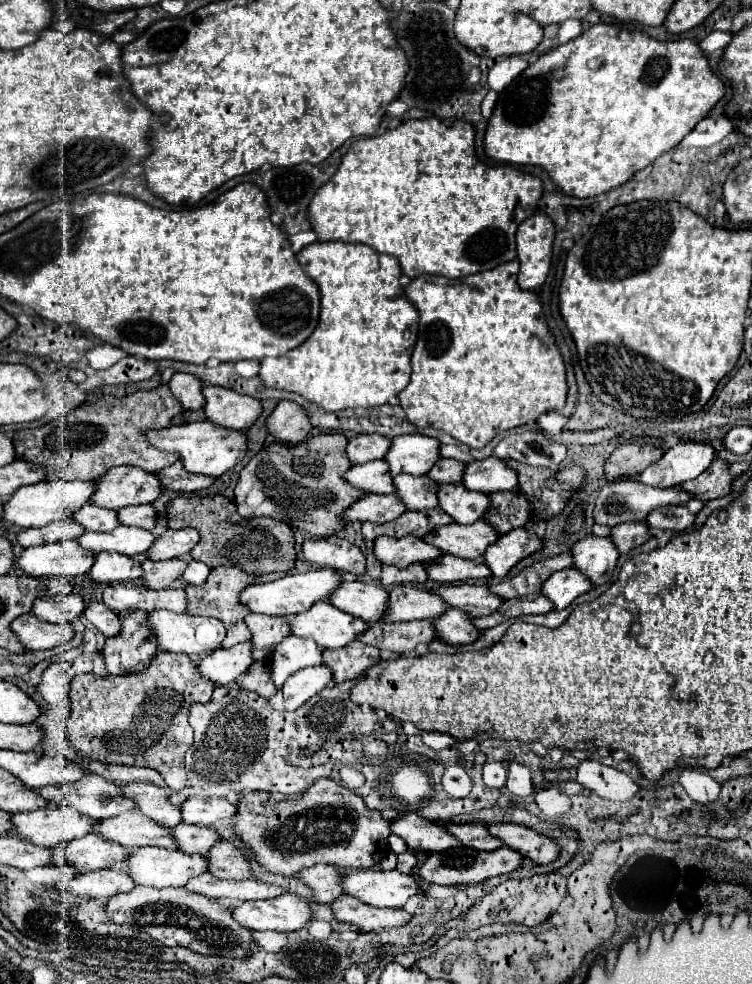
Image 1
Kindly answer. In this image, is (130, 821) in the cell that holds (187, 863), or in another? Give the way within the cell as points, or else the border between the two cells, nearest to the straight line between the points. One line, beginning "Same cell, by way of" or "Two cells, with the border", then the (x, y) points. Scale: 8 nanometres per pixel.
Two cells, with the border (129, 851), (144, 846), (157, 846), (160, 848), (169, 849), (174, 848)

